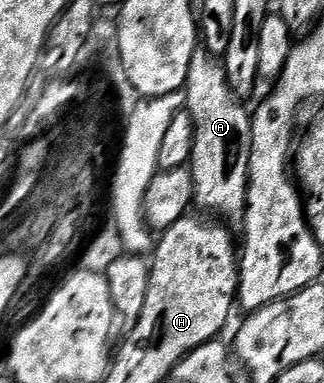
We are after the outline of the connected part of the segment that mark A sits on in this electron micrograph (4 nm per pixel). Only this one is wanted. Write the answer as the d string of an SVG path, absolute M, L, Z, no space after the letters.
M204 47L191 55L191 67L183 90L185 109L195 123L193 144L193 200L196 208L210 209L230 226L240 226L245 219L245 204L249 190L249 164L251 163L250 110L241 106L242 98L231 91L222 58Z

